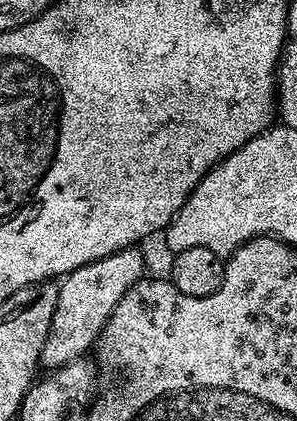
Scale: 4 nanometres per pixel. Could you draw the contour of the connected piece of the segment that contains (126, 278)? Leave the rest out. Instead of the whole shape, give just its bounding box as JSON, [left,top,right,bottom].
[40,247,146,371]

